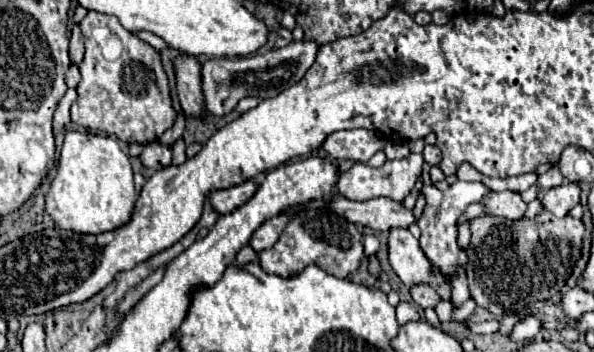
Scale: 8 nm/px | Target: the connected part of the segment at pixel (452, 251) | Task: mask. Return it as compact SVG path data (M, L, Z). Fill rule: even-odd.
M456 182L452 184L448 190L438 190L432 184L422 184L420 194L426 200L424 212L418 218L418 226L422 230L420 234L420 248L424 250L426 258L432 262L434 270L442 272L446 278L452 278L456 274L458 268L466 268L468 264L468 254L464 248L458 246L458 218L462 216L462 212L472 204L482 200L488 194L486 184L482 182Z

